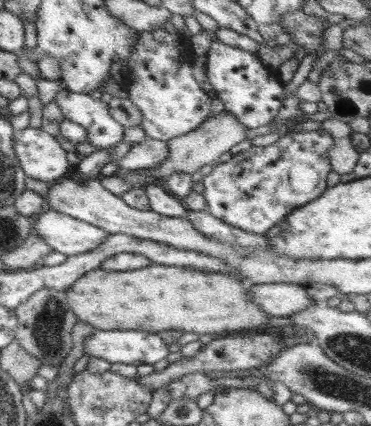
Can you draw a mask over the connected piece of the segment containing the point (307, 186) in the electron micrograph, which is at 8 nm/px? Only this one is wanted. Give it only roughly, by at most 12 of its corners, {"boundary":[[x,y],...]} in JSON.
{"boundary":[[320,128],[225,157],[208,212],[265,235],[328,187]]}

